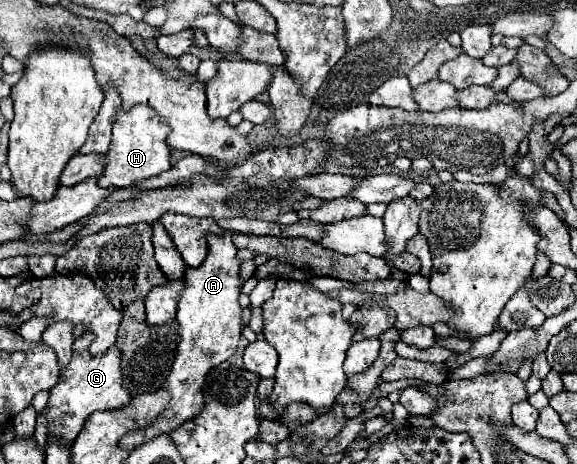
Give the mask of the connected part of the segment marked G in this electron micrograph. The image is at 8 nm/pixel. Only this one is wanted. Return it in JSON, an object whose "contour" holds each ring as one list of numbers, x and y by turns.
{"contour":[[83,333,73,343,73,357,69,365,63,369,59,383,49,389,49,401,45,407,45,419,47,419,47,439,59,441,61,445,71,445,71,441,79,435,83,429,87,417,95,411,117,411,131,403,129,393,121,385,121,359,119,351,111,347,103,357,91,357,89,345,93,337,91,333]]}

